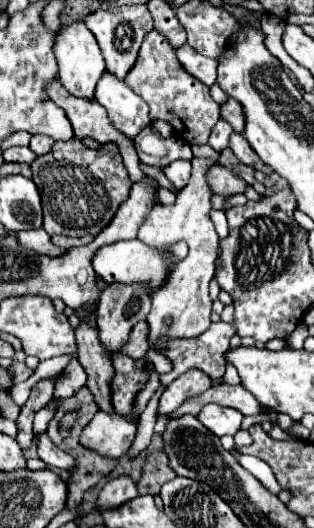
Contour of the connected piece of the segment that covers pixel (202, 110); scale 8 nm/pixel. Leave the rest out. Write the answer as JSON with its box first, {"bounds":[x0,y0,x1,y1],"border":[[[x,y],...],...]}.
{"bounds":[125,29,221,145],"border":[[[157,29],[145,35],[137,63],[125,77],[125,83],[151,107],[151,119],[161,119],[173,125],[177,137],[189,145],[205,145],[213,125],[221,117],[221,107],[211,99],[209,87],[197,81],[187,71],[181,71],[175,49]]]}

